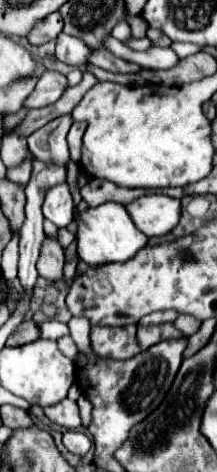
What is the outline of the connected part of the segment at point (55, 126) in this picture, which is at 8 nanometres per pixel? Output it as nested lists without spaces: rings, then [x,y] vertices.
[[[71,114],[51,120],[35,134],[31,134],[31,138],[27,138],[29,150],[43,162],[55,162],[65,166],[69,160],[67,132],[71,124],[73,124]]]

